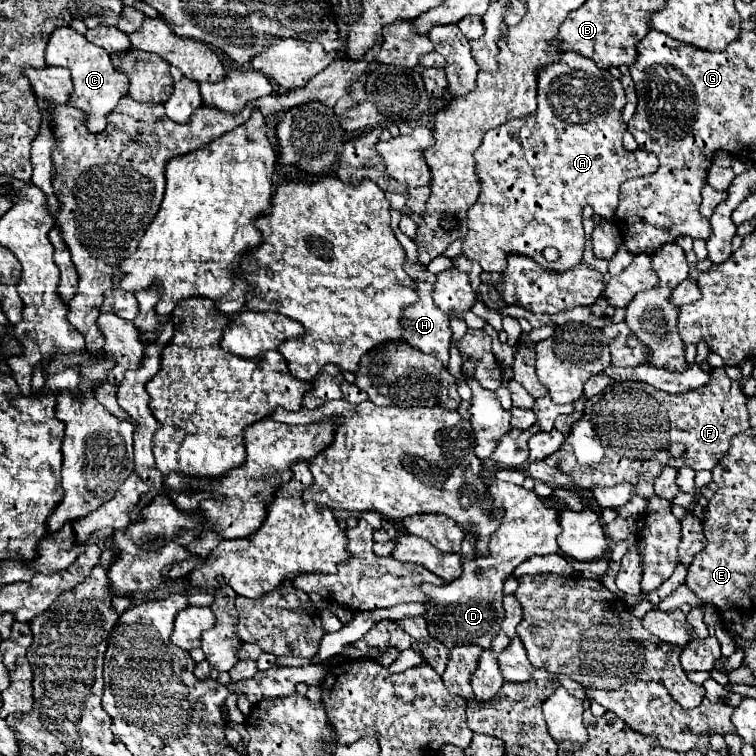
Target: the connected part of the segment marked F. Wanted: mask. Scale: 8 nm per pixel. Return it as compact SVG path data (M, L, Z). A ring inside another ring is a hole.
M724 368L711 370L711 380L700 389L684 391L684 393L662 393L654 389L652 385L642 385L642 383L624 383L624 385L614 385L608 387L604 393L594 395L592 399L586 401L586 409L582 419L572 425L570 435L562 443L562 447L546 457L544 461L550 467L556 467L570 475L582 489L590 489L592 485L620 485L620 483L630 483L634 487L634 493L638 497L652 497L652 485L654 479L660 475L664 465L674 465L674 467L684 467L690 461L690 467L694 471L700 469L714 469L714 465L726 455L730 447L730 439L736 433L746 431L748 425L748 409L746 409L746 395L740 389L738 381L730 381ZM670 443L684 443L686 445L686 455L682 459L670 459L668 457L668 445Z

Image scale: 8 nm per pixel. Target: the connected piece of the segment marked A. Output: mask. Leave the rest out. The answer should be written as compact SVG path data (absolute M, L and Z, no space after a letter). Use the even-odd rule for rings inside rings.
M560 53L562 57L558 57L556 63L548 63L544 69L538 71L538 109L534 115L522 117L522 119L512 119L506 125L500 125L498 129L490 129L490 133L486 133L482 145L478 147L478 151L474 153L474 161L476 161L476 175L480 181L480 195L478 201L472 205L472 209L468 211L468 233L464 237L462 243L462 255L466 255L470 261L480 263L480 267L484 271L502 271L506 269L506 257L514 251L538 261L542 267L550 267L554 271L562 271L562 269L570 269L574 265L578 265L578 261L582 261L582 253L584 253L584 229L582 229L582 209L586 205L594 207L594 213L600 217L610 219L616 213L618 207L618 189L624 181L632 179L632 177L642 177L642 175L652 175L658 171L658 159L654 153L650 151L642 151L638 149L636 153L628 153L622 147L622 135L626 131L626 123L622 121L622 109L626 105L626 95L624 89L620 85L620 81L616 77L610 75L610 71L606 69L598 69L590 59L580 57L578 53ZM546 247L556 247L560 251L560 259L554 263L548 263L542 255L542 251Z

